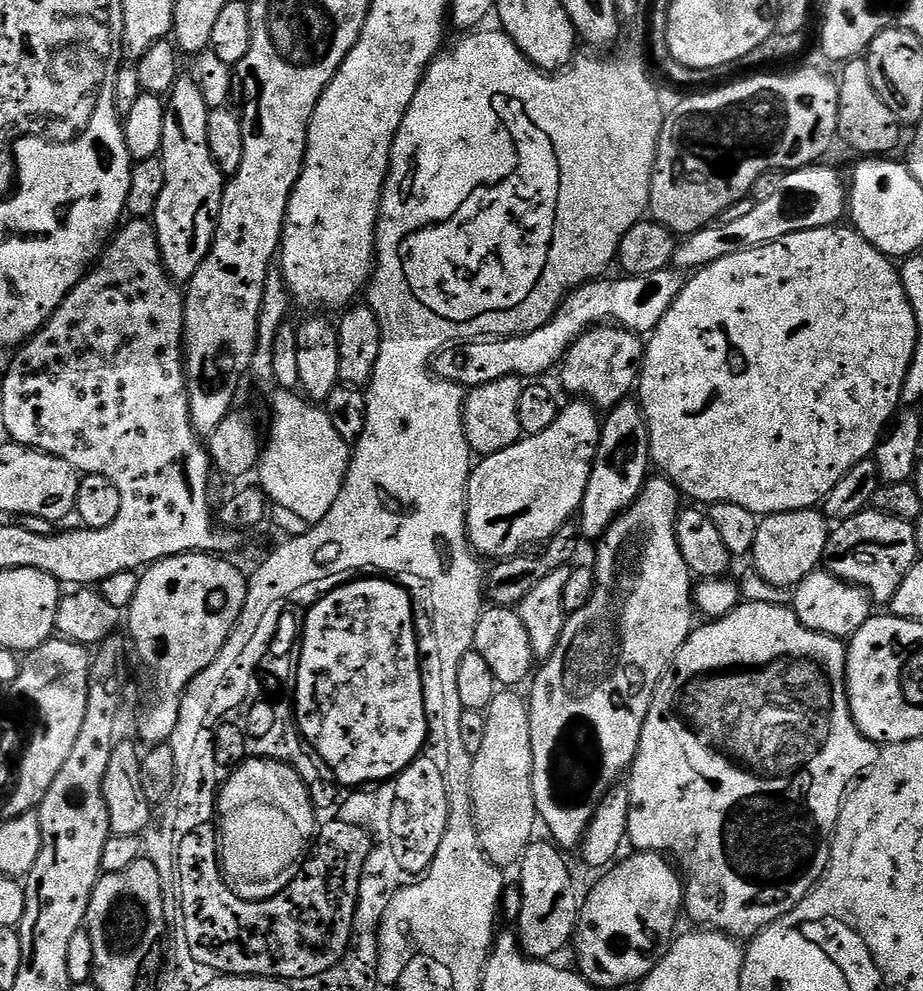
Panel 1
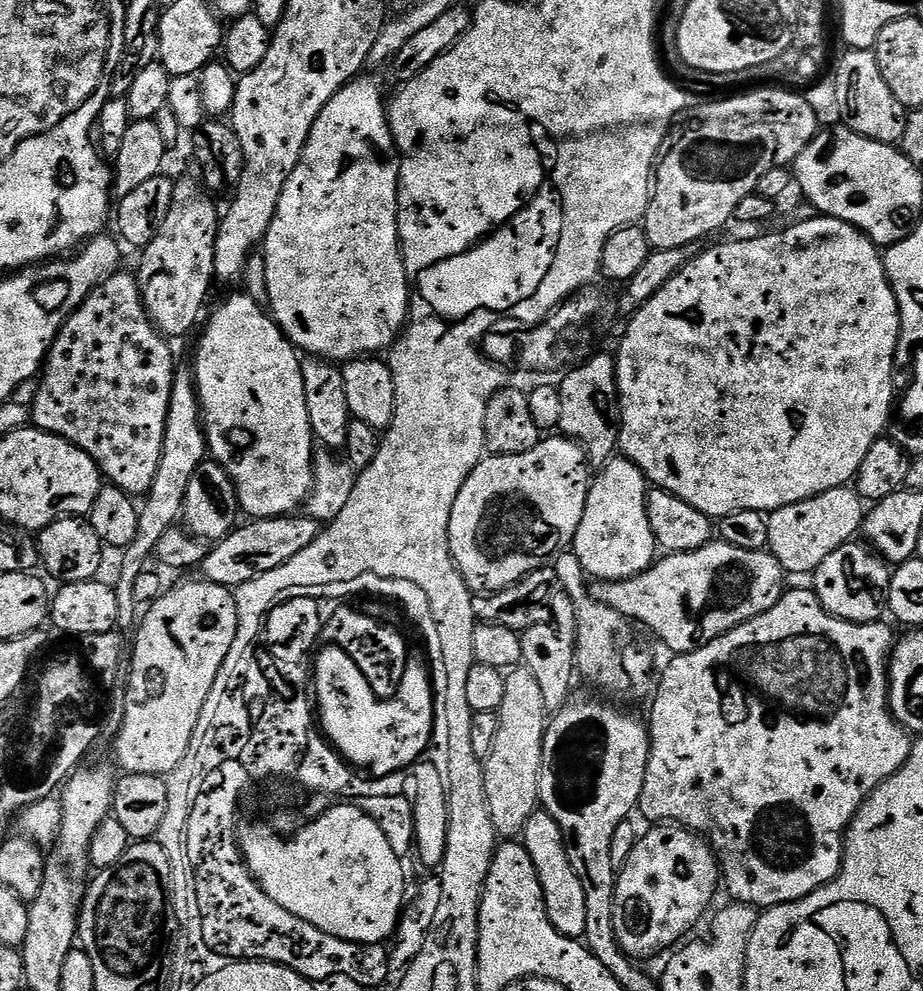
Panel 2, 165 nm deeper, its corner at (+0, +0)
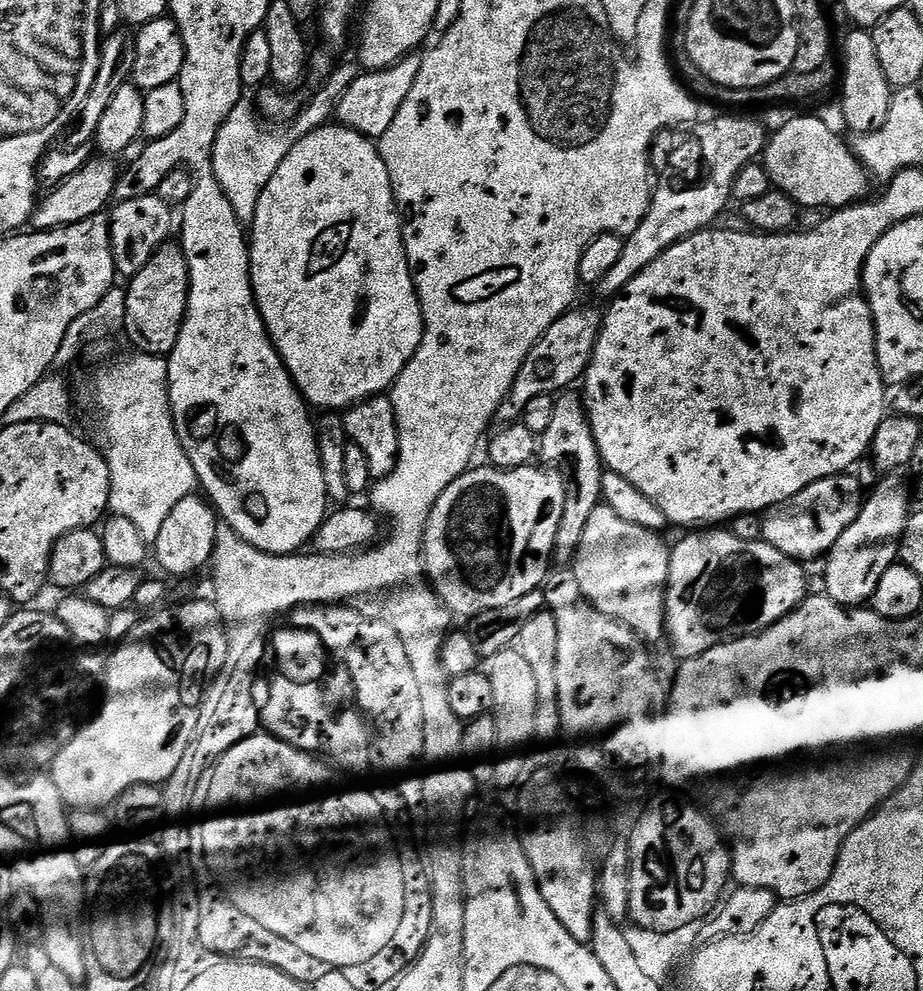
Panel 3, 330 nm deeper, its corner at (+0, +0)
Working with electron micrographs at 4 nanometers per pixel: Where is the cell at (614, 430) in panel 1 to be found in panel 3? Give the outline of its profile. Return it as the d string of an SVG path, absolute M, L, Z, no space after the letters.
M601 506L590 514L574 557L574 571L584 597L602 614L622 622L652 646L666 636L664 589L672 554L669 545L664 545L664 538L659 532L622 522L614 510Z

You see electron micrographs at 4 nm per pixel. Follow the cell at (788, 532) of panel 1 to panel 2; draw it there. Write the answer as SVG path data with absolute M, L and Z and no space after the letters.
M851 487L826 490L814 498L806 498L802 502L794 502L790 506L782 506L777 512L767 517L768 543L767 551L780 563L785 573L815 573L816 567L834 550L849 543L852 536L861 531L866 515L865 505Z

